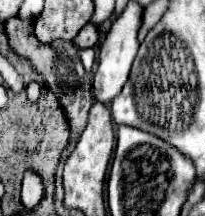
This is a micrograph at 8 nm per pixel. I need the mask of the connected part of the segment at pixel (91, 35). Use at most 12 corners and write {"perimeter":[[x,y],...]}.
{"perimeter":[[86,23],[74,43],[80,49],[96,47],[100,39],[98,27]]}

